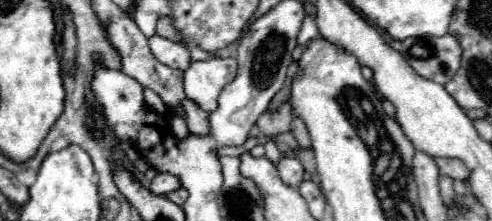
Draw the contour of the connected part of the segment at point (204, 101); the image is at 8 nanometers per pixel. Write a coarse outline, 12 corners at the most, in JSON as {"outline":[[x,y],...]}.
{"outline":[[236,59],[194,61],[184,71],[184,93],[204,111],[236,77]]}

